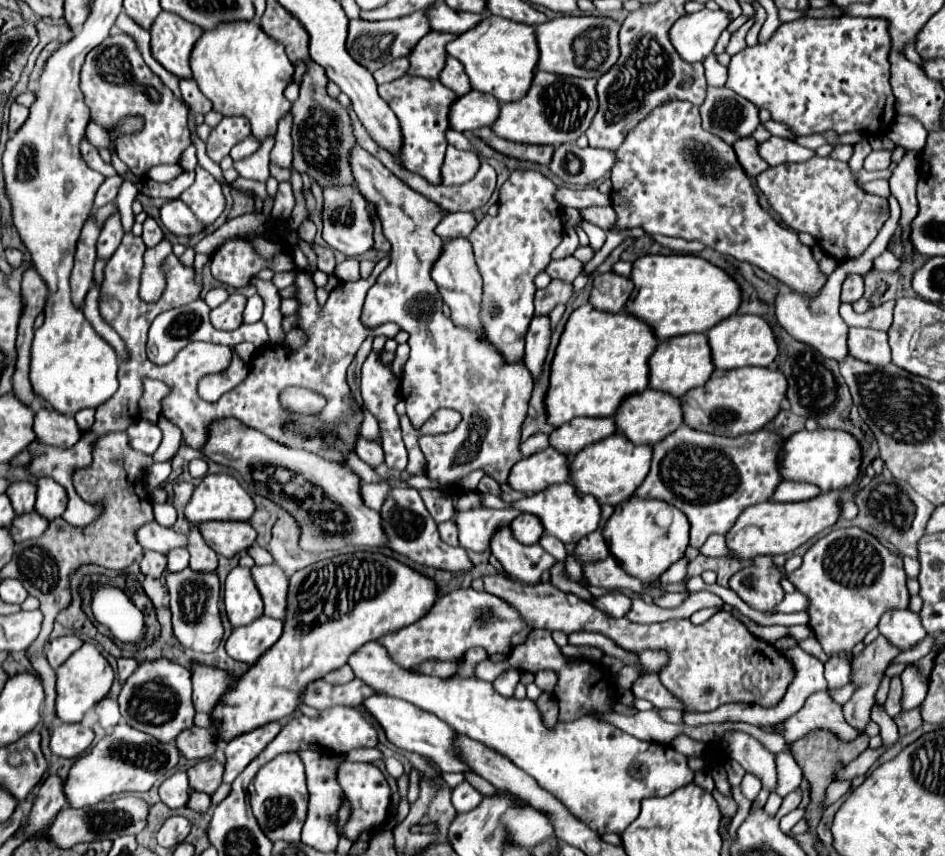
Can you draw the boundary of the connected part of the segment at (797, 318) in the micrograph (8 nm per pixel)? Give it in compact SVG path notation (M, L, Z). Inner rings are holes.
M889 195L889 207L891 207L891 217L889 221L883 225L881 233L877 235L875 243L867 249L867 253L863 253L859 259L853 259L853 261L843 261L833 273L831 277L827 279L827 285L823 285L823 293L819 293L819 297L815 297L815 301L803 301L803 297L799 297L799 293L779 293L775 297L775 315L777 315L777 321L779 325L791 335L795 337L797 341L803 341L815 349L819 349L825 357L831 357L831 359L837 359L841 361L845 355L847 355L847 325L845 321L839 317L839 305L841 305L841 299L839 299L839 293L841 293L841 285L843 281L847 279L847 275L851 273L857 273L857 275L863 275L867 271L873 269L873 261L875 257L879 257L885 249L887 249L887 243L891 239L891 235L895 233L897 229L897 221L899 221L899 203L895 201L893 195Z

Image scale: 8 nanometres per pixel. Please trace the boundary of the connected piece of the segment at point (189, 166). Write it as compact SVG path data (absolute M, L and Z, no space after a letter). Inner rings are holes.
M191 145L189 149L185 149L183 157L181 157L181 163L179 163L185 171L193 171L195 165L197 165L197 157L195 157L195 145Z

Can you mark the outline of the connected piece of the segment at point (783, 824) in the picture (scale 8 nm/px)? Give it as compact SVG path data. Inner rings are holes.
M795 809L785 815L780 821L780 828L784 833L789 833L791 829L804 818L805 809Z

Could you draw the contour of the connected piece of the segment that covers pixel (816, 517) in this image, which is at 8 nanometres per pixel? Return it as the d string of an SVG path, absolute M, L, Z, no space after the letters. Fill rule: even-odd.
M821 493L815 499L799 501L799 503L775 503L765 501L747 507L735 525L727 531L725 541L733 559L737 561L753 561L757 555L781 555L793 553L799 545L831 527L839 519L839 493Z

